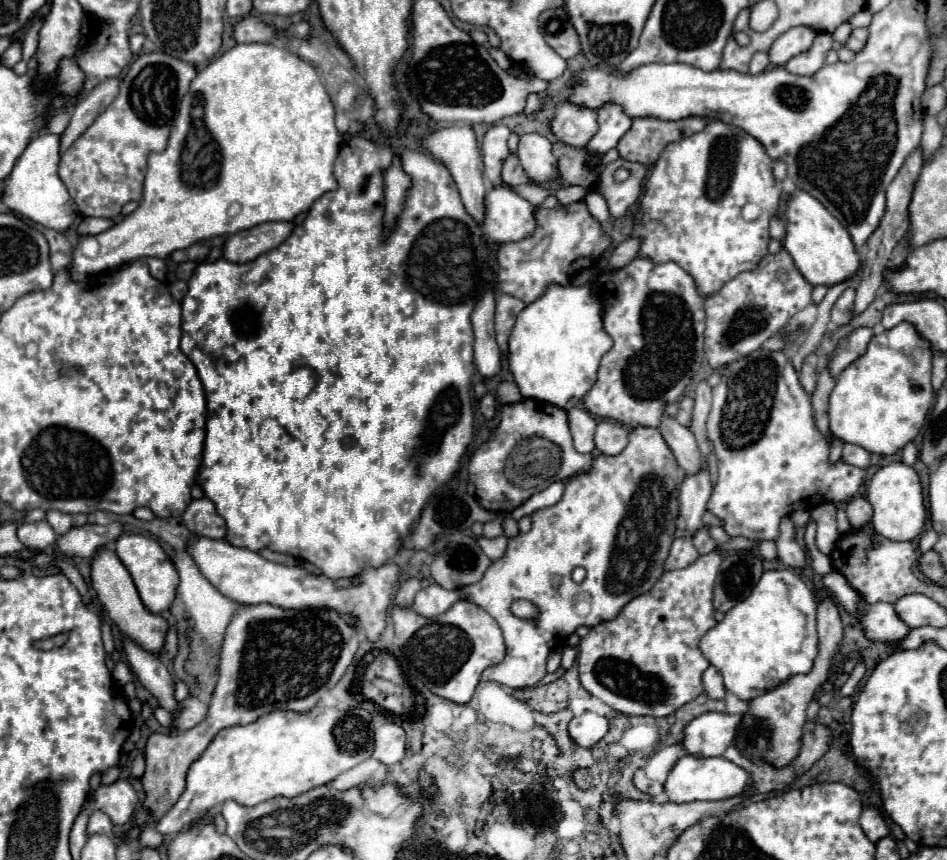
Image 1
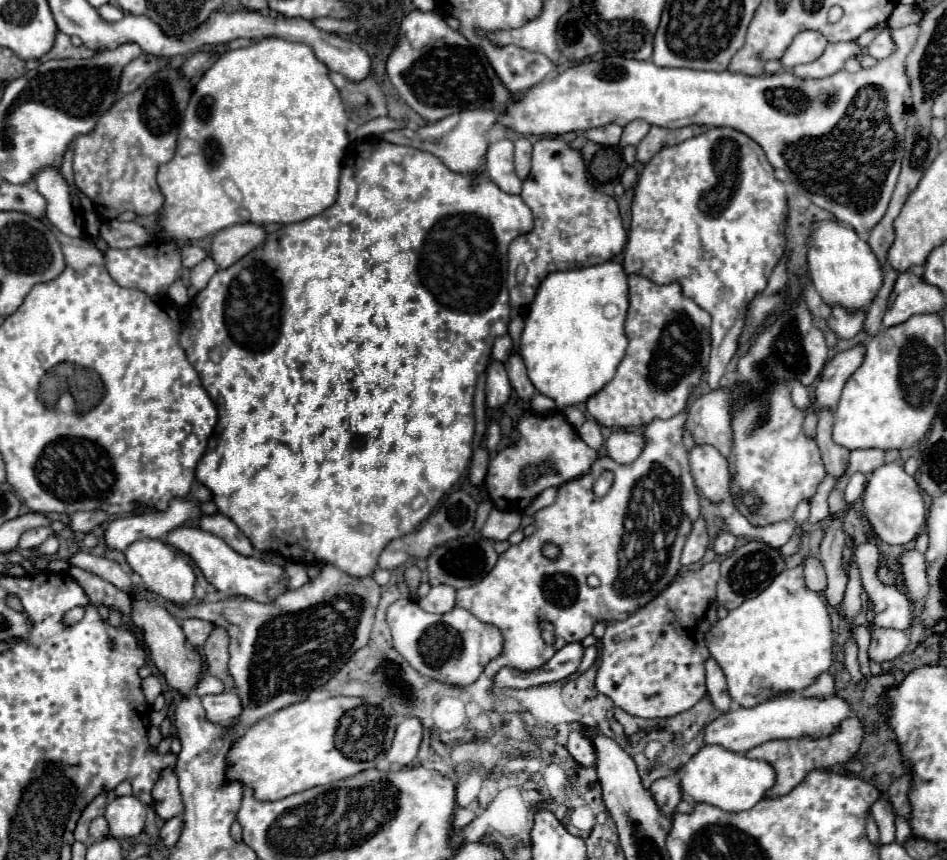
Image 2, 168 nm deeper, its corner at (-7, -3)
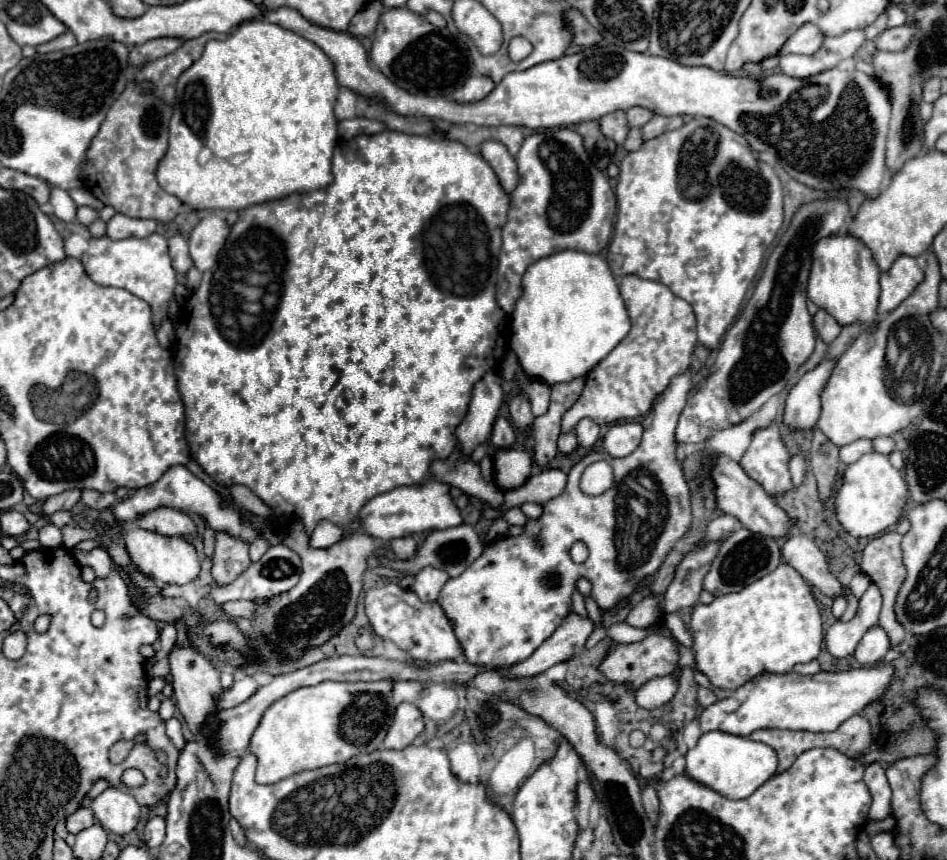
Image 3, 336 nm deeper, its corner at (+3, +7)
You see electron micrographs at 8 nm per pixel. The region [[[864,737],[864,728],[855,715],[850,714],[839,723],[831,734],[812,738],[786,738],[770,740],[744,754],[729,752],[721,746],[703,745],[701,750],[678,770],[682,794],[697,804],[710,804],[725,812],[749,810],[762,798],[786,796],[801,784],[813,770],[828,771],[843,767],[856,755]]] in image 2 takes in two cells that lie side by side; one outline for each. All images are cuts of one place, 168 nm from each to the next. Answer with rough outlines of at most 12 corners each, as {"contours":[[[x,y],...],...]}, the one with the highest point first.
{"contours":[[[855,715],[819,738],[770,740],[744,752],[775,769],[765,797],[789,794],[813,770],[843,767],[859,751]],[[703,745],[678,774],[687,800],[733,813],[776,779],[764,760]]]}

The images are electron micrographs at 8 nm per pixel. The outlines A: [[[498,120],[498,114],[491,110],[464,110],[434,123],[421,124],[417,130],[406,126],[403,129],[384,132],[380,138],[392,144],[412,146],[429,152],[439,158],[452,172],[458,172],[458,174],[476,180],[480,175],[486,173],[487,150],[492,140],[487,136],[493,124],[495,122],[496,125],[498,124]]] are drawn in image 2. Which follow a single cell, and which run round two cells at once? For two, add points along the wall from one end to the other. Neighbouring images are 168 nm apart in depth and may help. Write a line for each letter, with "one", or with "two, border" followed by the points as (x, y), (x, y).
A: one

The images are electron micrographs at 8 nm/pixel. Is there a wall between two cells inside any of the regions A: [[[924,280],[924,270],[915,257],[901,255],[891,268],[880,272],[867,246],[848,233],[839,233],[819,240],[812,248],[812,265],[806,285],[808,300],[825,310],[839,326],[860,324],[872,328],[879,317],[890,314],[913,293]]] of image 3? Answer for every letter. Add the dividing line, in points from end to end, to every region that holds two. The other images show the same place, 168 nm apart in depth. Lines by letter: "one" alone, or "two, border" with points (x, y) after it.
A: two, border (880, 272), (877, 300), (877, 314), (879, 316)

